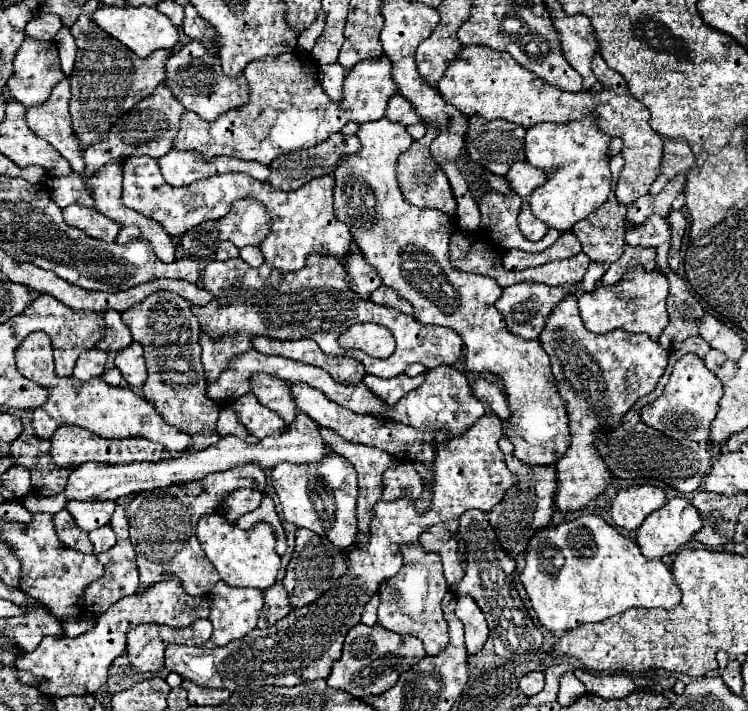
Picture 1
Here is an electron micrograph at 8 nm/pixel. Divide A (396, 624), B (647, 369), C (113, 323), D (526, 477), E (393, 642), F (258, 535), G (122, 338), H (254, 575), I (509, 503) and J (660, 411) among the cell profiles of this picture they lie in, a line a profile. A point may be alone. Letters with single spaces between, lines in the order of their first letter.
A
B
C G
D I
E
F H
J

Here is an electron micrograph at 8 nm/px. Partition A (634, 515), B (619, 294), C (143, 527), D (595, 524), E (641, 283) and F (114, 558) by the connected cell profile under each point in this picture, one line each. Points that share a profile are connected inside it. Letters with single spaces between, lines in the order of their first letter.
A
B E
C
D
F

